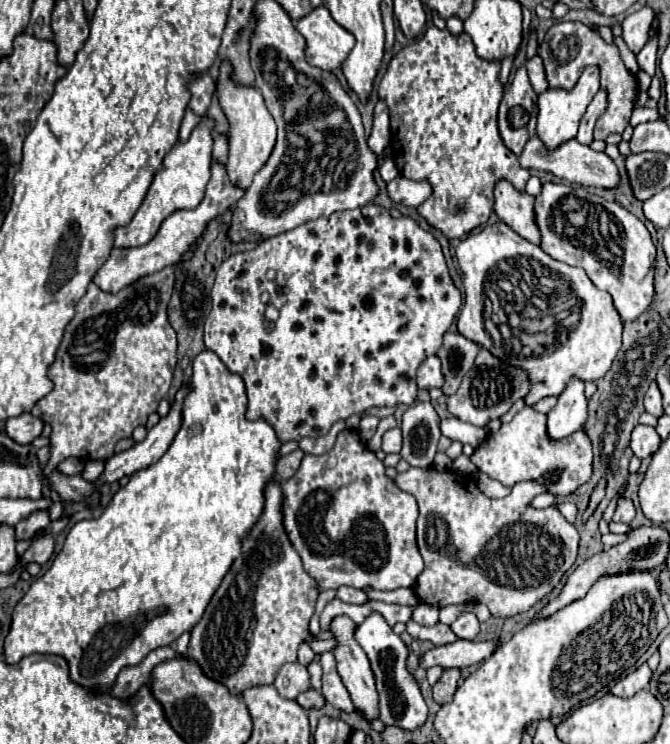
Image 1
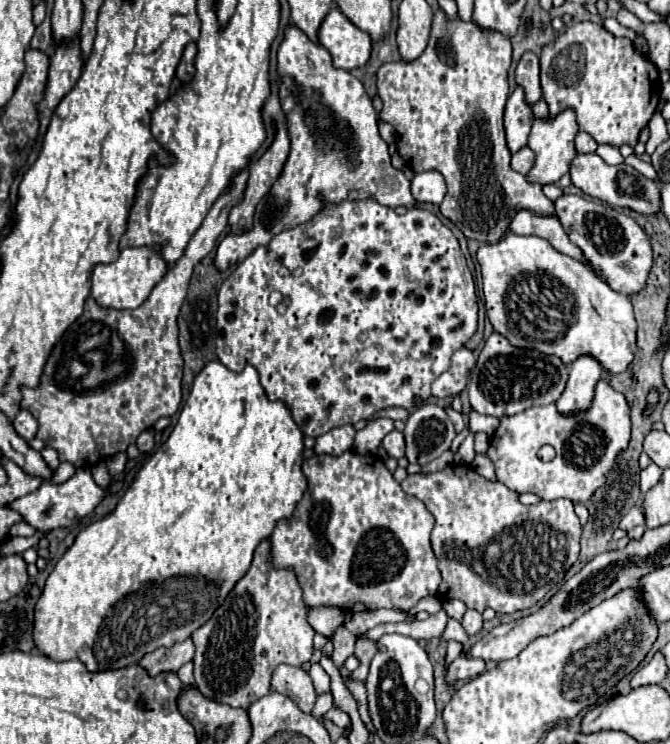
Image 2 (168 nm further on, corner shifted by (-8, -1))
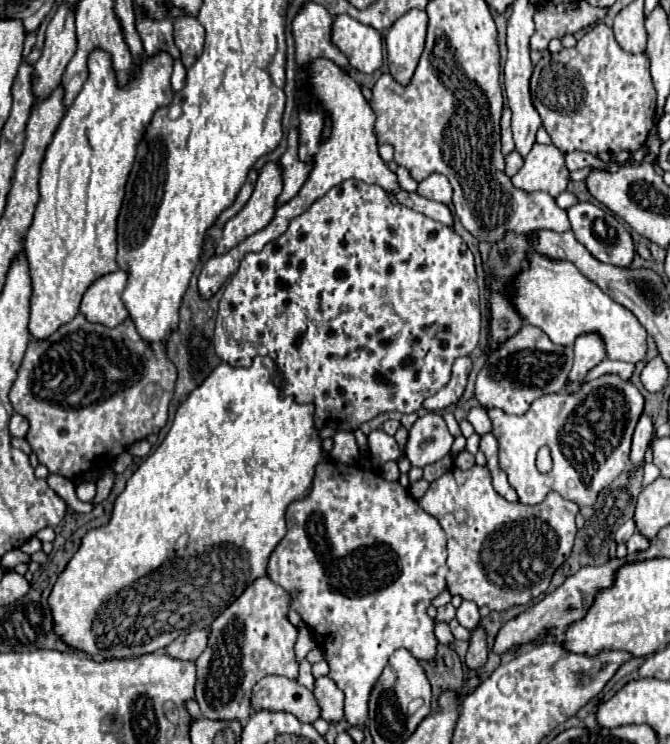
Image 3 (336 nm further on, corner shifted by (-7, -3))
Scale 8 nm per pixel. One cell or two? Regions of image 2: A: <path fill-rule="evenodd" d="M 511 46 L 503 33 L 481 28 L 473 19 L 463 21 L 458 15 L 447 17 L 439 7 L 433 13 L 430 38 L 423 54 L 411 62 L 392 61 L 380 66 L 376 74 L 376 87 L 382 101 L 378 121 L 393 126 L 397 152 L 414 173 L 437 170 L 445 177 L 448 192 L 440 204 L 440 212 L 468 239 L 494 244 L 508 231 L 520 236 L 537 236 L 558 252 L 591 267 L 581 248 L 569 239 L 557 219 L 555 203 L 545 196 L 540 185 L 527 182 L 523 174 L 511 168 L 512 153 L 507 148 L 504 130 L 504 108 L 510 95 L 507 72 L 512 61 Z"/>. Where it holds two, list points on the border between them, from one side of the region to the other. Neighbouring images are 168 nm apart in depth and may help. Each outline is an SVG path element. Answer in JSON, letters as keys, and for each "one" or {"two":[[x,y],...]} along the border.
{"A":{"two":[[555,216],[534,215],[530,211],[521,209],[510,221],[510,230]]}}

